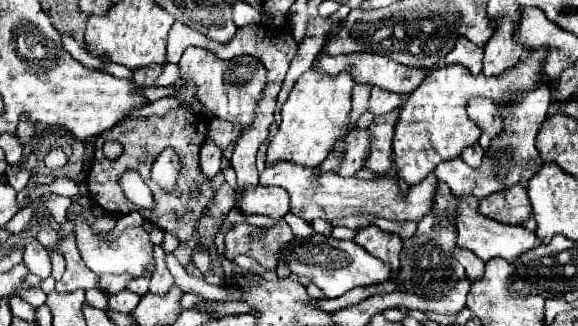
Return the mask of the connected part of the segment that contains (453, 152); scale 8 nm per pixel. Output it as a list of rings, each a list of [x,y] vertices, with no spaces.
[[[545,50],[527,54],[513,70],[505,76],[487,78],[483,74],[473,76],[467,68],[461,66],[439,66],[435,68],[405,100],[399,120],[393,134],[393,162],[397,166],[397,176],[407,184],[421,182],[439,162],[457,158],[467,146],[475,144],[481,136],[481,130],[465,114],[465,104],[471,96],[489,98],[495,104],[521,100],[523,92],[531,90],[541,82],[543,76]]]

